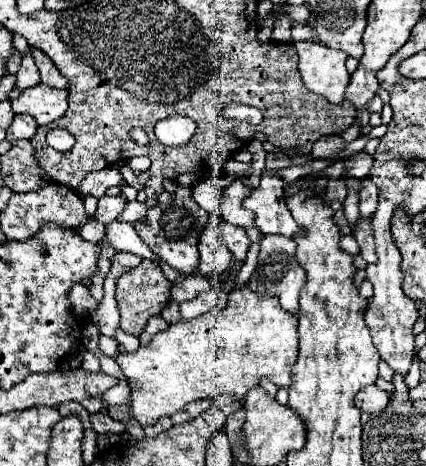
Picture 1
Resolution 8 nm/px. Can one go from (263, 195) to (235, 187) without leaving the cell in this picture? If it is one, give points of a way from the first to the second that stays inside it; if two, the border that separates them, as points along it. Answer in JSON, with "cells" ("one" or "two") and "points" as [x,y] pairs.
{"cells":"two","points":[[251,189],[250,195],[244,200],[243,205],[245,205],[245,207],[248,210],[254,212],[255,225]]}

